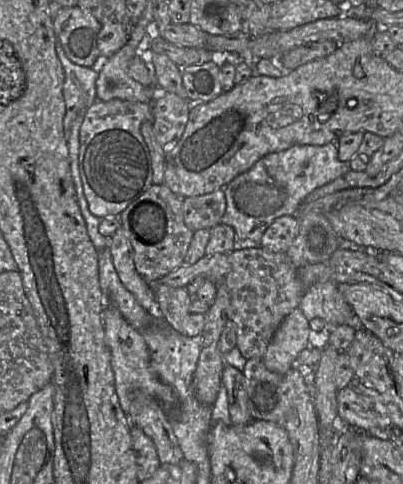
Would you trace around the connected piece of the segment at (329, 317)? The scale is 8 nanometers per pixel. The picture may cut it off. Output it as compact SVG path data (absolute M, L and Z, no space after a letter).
M335 282L318 283L305 291L298 308L309 322L320 318L331 328L344 324L356 329L361 327L339 290L339 285Z

